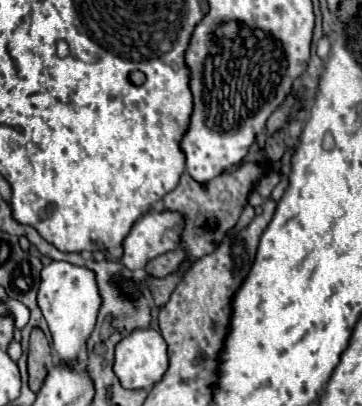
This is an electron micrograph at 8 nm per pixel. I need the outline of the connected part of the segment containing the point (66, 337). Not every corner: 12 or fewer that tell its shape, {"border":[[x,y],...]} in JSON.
{"border":[[50,262],[38,308],[64,362],[82,354],[102,296],[86,266]]}

